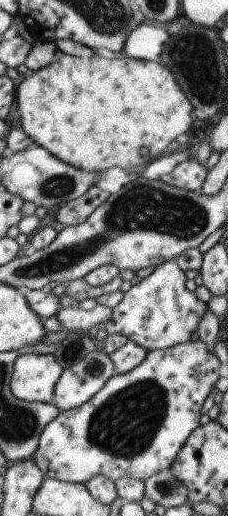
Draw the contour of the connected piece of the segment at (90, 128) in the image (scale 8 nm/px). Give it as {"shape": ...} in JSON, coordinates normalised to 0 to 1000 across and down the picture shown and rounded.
{"shape":[[[408,97],[408,107],[303,107],[303,103],[276,103],[268,114],[224,120],[206,130],[184,130],[162,138],[149,138],[145,145],[127,151],[110,151],[83,167],[70,169],[70,196],[75,215],[83,215],[83,231],[92,231],[92,250],[140,269],[140,273],[202,289],[228,302],[360,333],[412,333],[461,331],[461,328],[487,328],[487,324],[522,324],[522,328],[566,328],[570,331],[605,331],[645,314],[689,308],[697,302],[724,297],[724,289],[772,273],[785,262],[820,258],[842,246],[842,234],[851,231],[842,223],[846,205],[833,192],[820,192],[803,184],[803,176],[785,172],[776,157],[759,153],[750,138],[724,134],[715,126],[697,122],[627,122],[627,118],[592,118],[592,114],[557,114],[557,110],[496,110],[496,114],[465,114],[461,110],[434,110],[430,99]]]}

